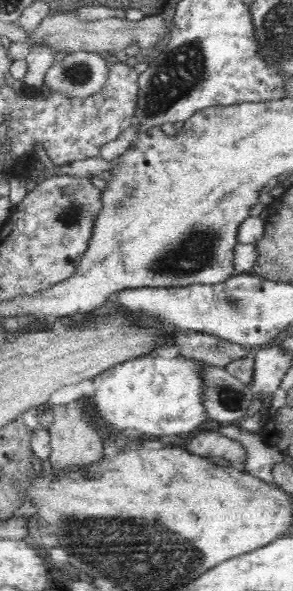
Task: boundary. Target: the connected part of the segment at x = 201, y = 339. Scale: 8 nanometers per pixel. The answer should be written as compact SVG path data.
M177 334L175 342L179 342L182 357L194 357L204 360L207 364L225 369L232 360L252 356L251 347L232 343L223 337L209 336L209 334L189 334L189 348L187 348L187 336Z

